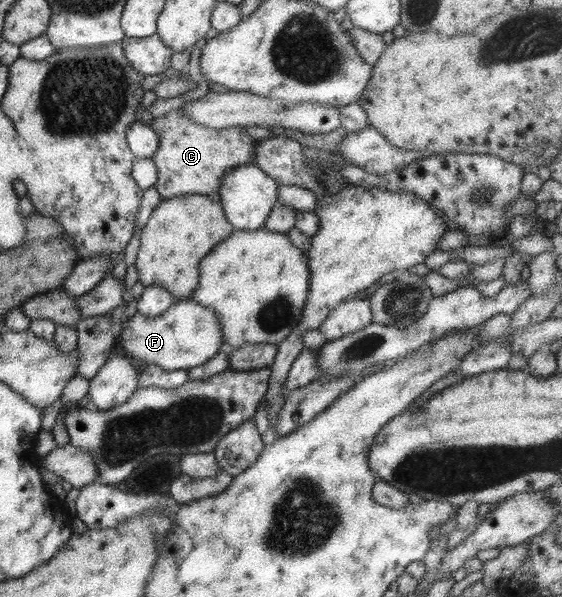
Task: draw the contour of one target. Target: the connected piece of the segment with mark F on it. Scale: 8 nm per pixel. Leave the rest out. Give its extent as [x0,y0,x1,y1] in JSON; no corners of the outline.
[115,299,224,371]

